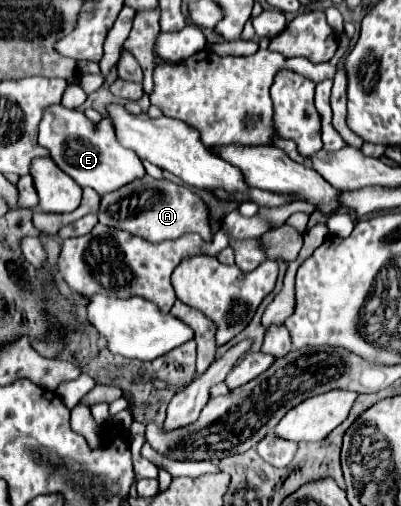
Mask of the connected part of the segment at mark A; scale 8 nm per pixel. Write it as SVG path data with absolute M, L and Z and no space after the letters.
M148 174L102 196L98 220L106 226L128 230L150 242L176 240L180 238L180 234L190 234L190 232L200 234L204 242L212 242L210 212L204 200L196 192L188 190L186 186L174 184L166 178L156 180Z

